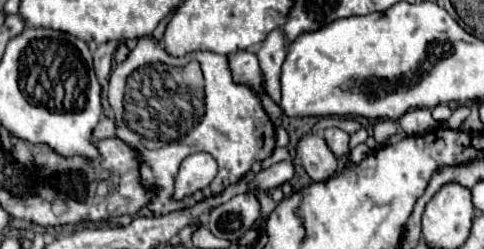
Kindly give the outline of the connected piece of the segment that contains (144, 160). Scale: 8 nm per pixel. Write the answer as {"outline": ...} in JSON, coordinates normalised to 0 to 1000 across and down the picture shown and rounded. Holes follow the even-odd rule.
{"outline":[[[298,149],[285,157],[264,237],[244,253],[231,285],[223,373],[231,382],[231,430],[244,430],[244,470],[256,486],[256,510],[244,494],[244,518],[264,518],[281,542],[281,558],[256,558],[256,574],[285,606],[289,727],[314,775],[306,839],[318,863],[376,847],[413,815],[421,791],[430,799],[459,775],[471,743],[492,735],[517,687],[521,655],[562,622],[570,582],[570,526],[537,414],[537,382],[517,341],[483,325],[471,221],[401,205],[380,229],[351,229],[322,165]],[[388,237],[405,237],[409,253],[388,253]],[[372,253],[384,261],[372,269]],[[397,261],[405,261],[409,285],[397,285]],[[409,606],[430,606],[446,631],[455,679],[450,711],[426,767],[409,767],[364,815],[355,799],[355,751],[368,671],[388,622]]]}

